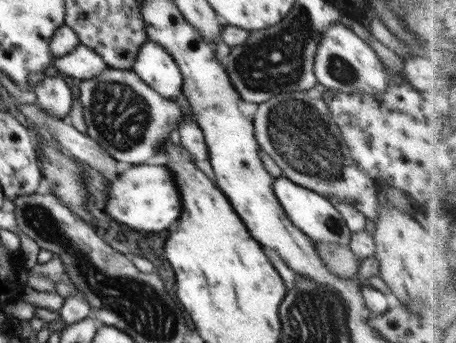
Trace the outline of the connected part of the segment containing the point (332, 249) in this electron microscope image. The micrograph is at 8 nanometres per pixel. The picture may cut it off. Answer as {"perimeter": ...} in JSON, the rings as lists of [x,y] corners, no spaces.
{"perimeter":[[[315,243],[317,253],[327,269],[340,279],[353,279],[360,263],[349,245]]]}

